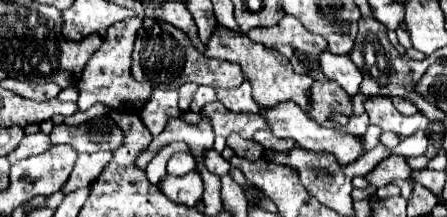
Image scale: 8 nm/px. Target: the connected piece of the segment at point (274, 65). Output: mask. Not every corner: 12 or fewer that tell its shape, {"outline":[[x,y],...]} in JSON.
{"outline":[[217,26],[205,56],[235,62],[265,110],[309,108],[313,78],[275,50]]}

